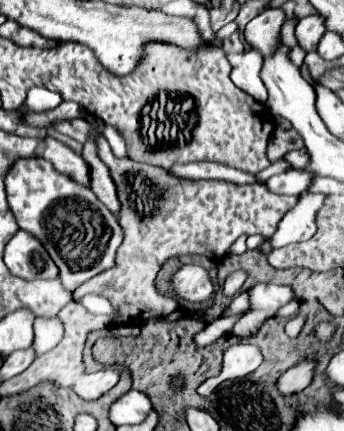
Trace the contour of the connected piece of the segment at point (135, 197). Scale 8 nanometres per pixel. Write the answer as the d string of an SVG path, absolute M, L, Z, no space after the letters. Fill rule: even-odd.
M98 137L98 157L110 167L112 179L116 181L116 189L120 193L120 203L122 203L122 211L120 211L120 225L124 229L124 241L118 249L118 257L116 257L116 267L92 277L90 281L82 283L76 289L76 295L88 295L88 293L98 293L104 295L112 307L114 313L120 321L132 321L132 315L140 315L142 321L148 319L160 319L172 311L178 309L176 299L168 299L162 297L156 287L154 287L154 279L156 273L160 271L162 263L170 257L180 257L180 255L206 255L214 261L220 261L232 247L232 243L242 235L242 233L256 233L264 237L264 243L260 245L260 249L264 253L272 251L270 239L276 233L278 221L284 217L284 213L294 207L294 203L298 201L296 197L286 197L286 195L274 195L270 193L264 185L260 183L252 183L252 185L232 185L232 183L224 183L224 181L188 181L188 179L178 179L168 175L168 171L160 169L160 167L152 167L152 165L144 165L144 163L136 163L132 159L116 159L110 151L110 145L104 137Z

